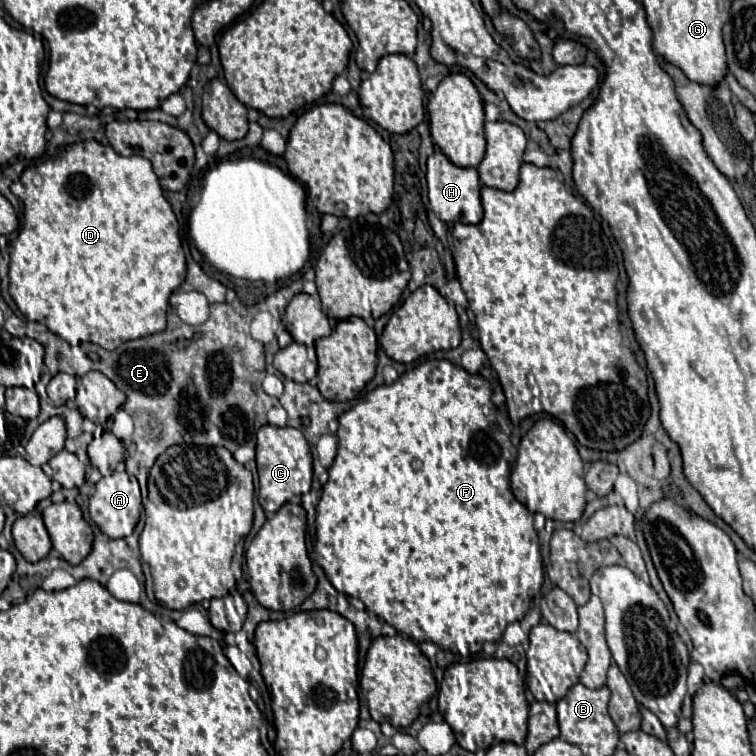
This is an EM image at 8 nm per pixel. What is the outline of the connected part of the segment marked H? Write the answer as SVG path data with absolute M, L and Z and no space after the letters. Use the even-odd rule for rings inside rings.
M436 151L432 157L428 157L428 199L430 205L436 213L436 217L444 223L466 223L466 225L478 225L482 219L482 203L480 203L480 179L478 179L478 171L468 167L456 167L454 163L450 163L450 159Z

